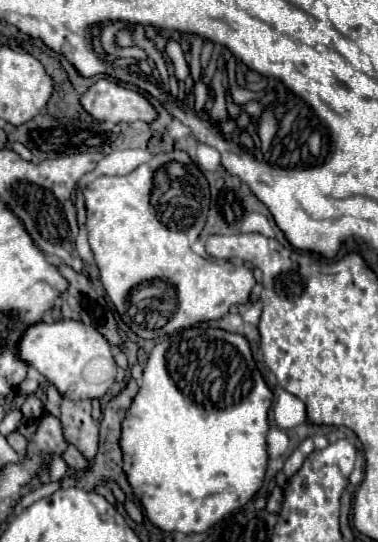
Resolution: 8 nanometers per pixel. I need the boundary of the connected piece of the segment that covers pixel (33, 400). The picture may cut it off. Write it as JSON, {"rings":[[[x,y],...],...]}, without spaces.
{"rings":[[[29,394],[21,406],[23,416],[41,416],[43,414],[43,402],[37,398],[37,394]]]}

